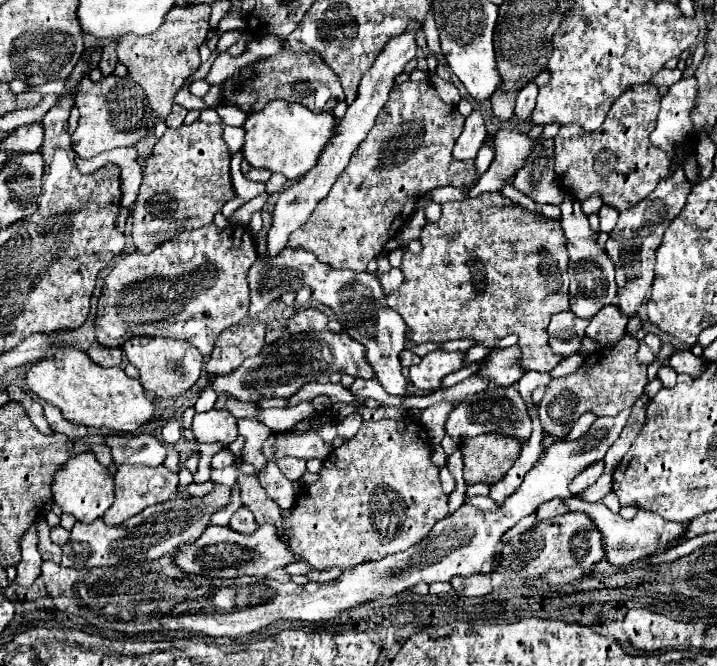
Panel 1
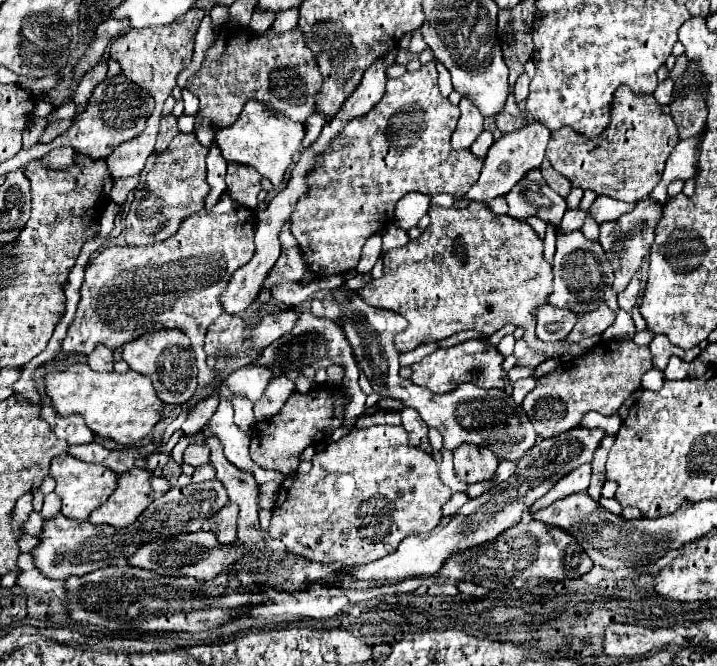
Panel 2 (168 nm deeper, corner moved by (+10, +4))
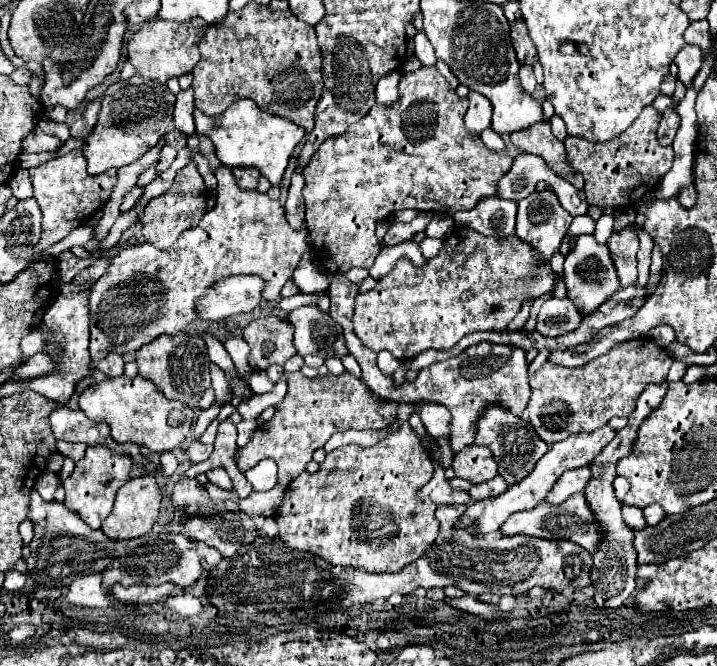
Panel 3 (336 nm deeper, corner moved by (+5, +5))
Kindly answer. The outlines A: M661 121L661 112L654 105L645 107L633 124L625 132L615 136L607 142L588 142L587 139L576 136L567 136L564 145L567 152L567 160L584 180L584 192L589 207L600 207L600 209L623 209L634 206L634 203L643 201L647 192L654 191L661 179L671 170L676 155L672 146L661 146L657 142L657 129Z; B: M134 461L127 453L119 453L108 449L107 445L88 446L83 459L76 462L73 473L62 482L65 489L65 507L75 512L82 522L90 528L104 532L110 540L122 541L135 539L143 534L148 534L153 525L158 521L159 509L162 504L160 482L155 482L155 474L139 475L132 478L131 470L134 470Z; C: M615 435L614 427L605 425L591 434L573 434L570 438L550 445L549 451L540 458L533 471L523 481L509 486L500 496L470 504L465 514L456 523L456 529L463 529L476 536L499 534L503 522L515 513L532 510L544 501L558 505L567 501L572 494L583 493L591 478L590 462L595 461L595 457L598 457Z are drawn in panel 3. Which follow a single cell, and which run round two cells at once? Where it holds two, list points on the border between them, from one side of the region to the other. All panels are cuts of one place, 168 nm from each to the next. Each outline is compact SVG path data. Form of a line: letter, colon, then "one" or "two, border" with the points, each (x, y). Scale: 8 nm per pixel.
A: one
B: two, border (132, 479), (129, 479), (116, 492), (113, 507), (102, 522), (101, 528)
C: two, border (588, 467), (582, 466), (568, 469), (553, 484), (544, 497), (545, 500)

